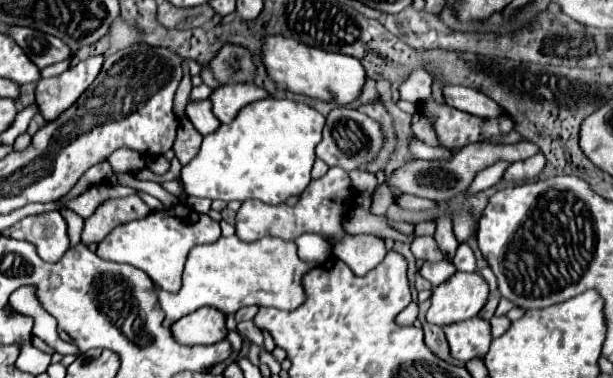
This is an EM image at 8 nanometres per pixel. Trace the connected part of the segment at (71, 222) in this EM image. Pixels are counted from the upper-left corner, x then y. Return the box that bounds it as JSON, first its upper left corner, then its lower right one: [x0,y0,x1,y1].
[60,207,84,245]

